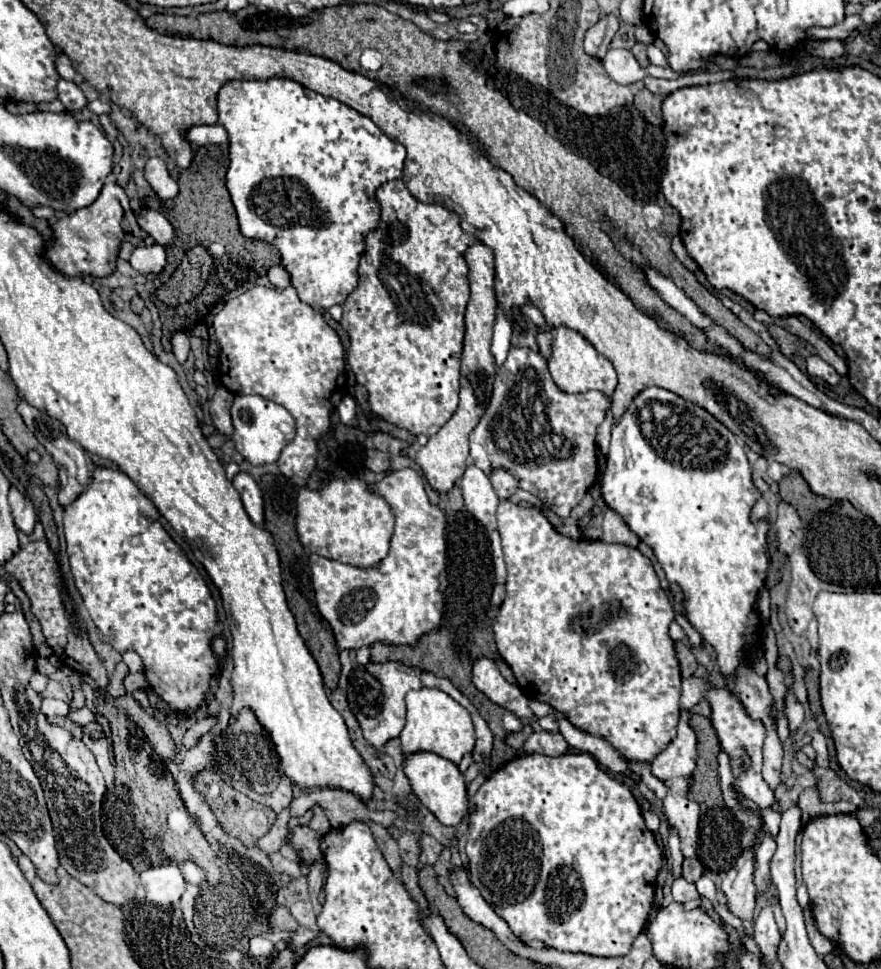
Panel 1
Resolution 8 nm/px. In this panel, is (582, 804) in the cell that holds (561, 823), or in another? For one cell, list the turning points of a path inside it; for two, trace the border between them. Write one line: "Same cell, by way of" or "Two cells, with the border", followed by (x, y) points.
Same cell, by way of (572, 811)

